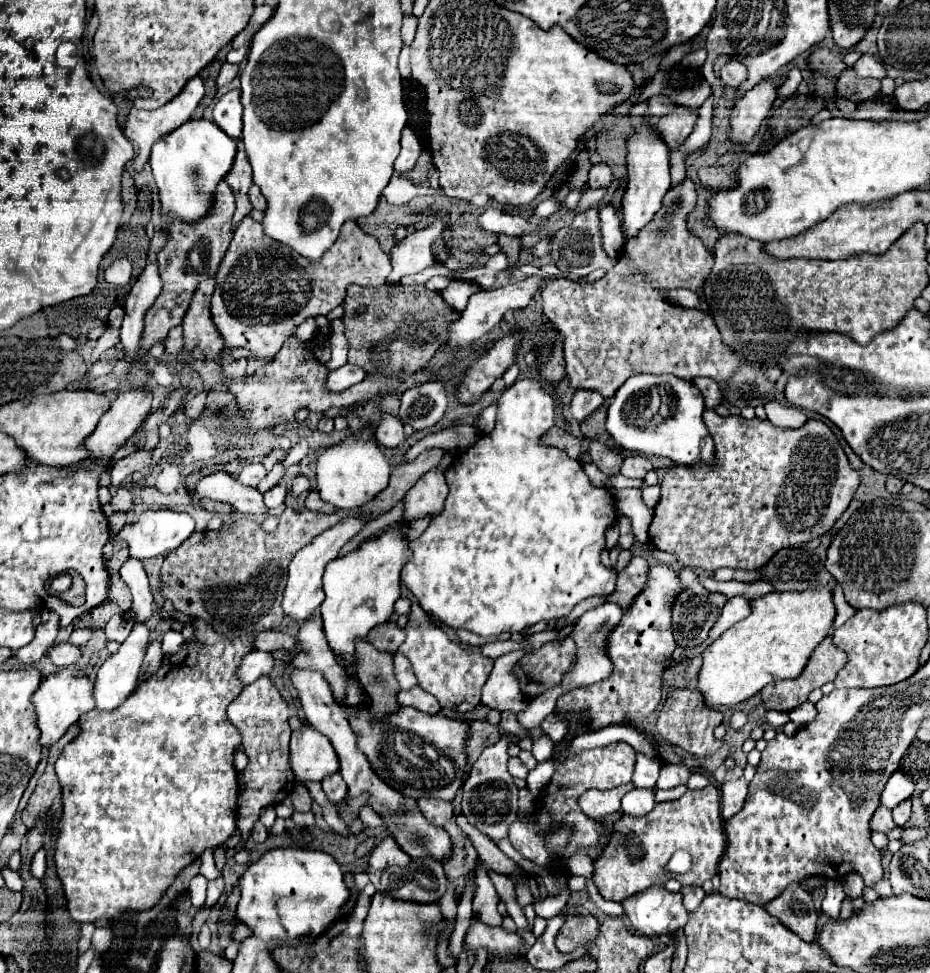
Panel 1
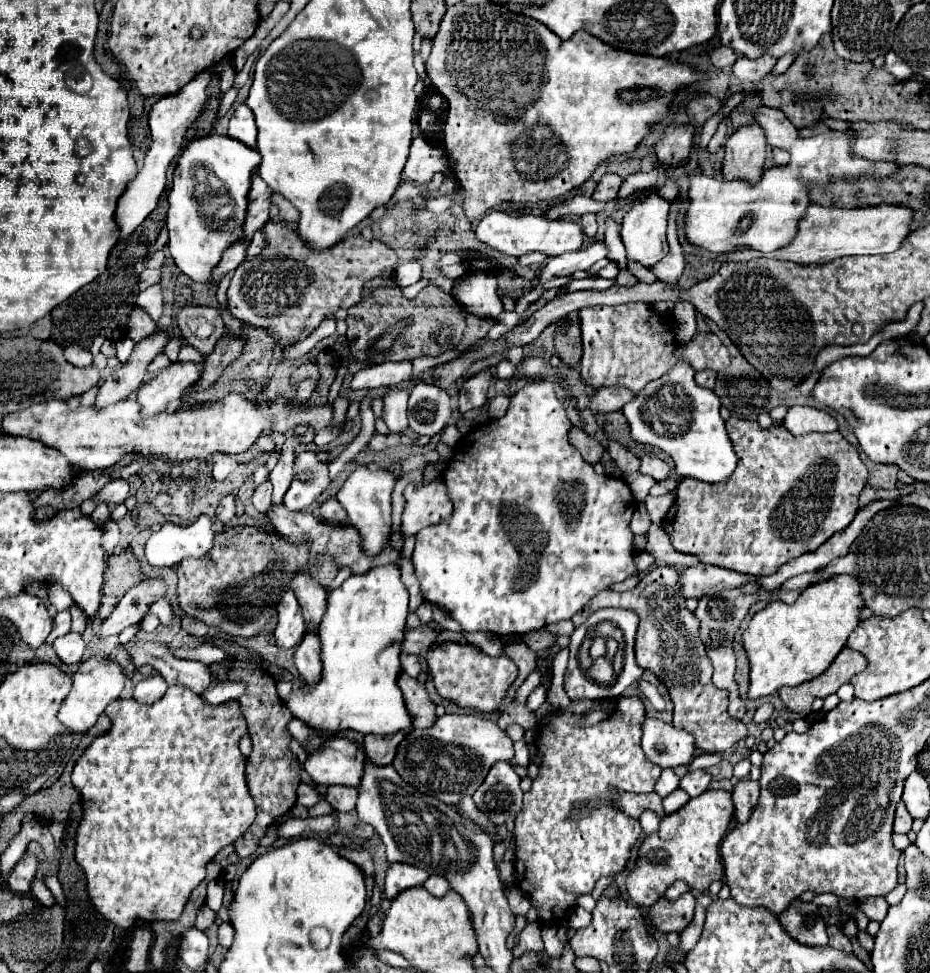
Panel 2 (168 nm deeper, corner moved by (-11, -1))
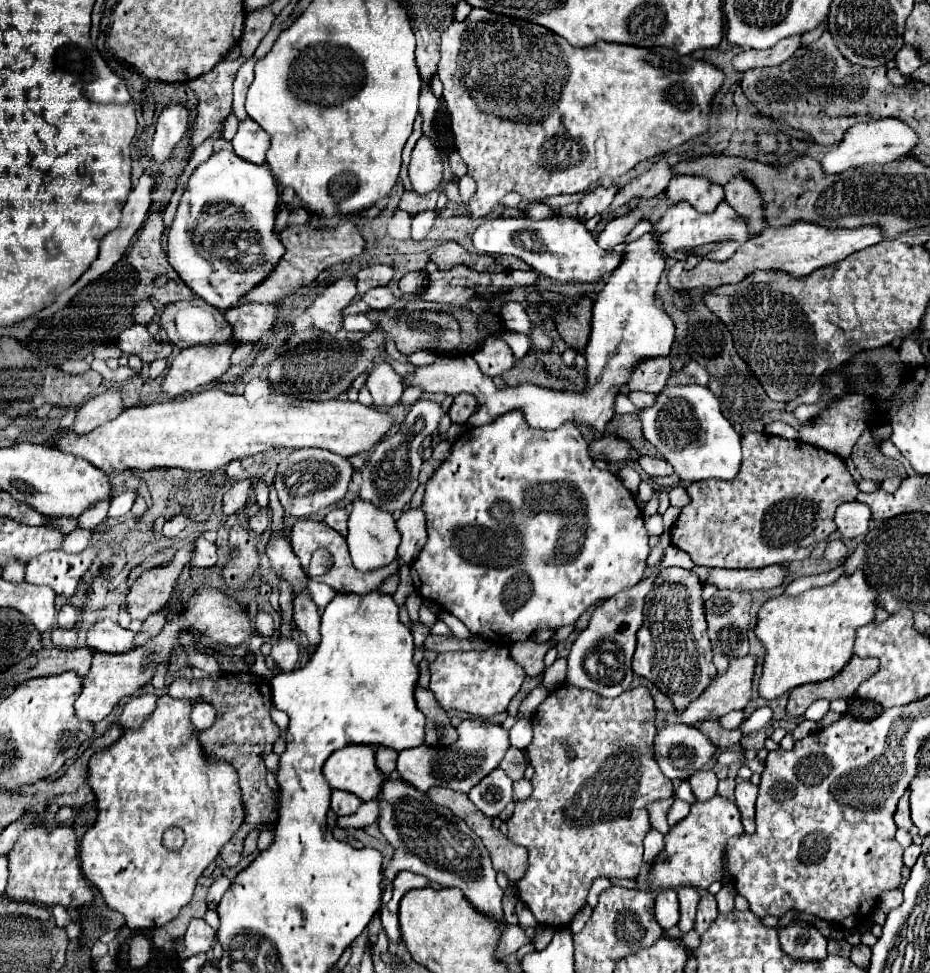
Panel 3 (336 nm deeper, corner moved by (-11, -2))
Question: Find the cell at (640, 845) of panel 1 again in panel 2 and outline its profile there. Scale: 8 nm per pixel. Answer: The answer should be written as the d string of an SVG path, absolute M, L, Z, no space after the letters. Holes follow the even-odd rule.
M707 790L701 796L691 798L677 812L667 814L661 820L659 830L645 836L639 846L637 862L627 874L629 900L641 908L647 908L655 904L675 880L687 882L697 894L707 892L713 880L723 878L723 862L719 850L731 826L733 814L735 808L731 792L727 790Z

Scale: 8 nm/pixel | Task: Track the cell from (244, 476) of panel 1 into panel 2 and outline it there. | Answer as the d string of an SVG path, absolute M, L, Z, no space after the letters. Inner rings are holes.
M265 480L257 490L255 490L255 494L253 494L253 506L259 510L259 512L265 512L267 508L269 508L269 504L271 504L271 482L269 480Z

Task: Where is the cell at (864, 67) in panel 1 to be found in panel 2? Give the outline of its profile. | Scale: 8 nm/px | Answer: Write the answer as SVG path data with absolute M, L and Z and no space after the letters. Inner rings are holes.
M887 52L883 68L885 68L887 72L891 72L897 80L907 80L907 78L913 74L911 68L909 68L899 56L895 56L895 52Z

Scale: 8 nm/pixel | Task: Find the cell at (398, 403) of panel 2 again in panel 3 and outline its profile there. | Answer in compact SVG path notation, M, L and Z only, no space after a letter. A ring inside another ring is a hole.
M381 361L367 379L367 389L373 395L375 405L391 407L399 403L403 393L403 379L393 371L393 367L385 361Z

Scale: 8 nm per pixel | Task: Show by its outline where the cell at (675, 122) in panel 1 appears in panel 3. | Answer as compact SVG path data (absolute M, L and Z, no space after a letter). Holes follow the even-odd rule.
M661 155L649 171L645 171L643 175L635 177L631 183L627 183L623 189L617 191L615 201L611 203L611 209L617 209L621 205L625 205L631 199L641 199L641 197L655 197L659 193L665 191L665 187L669 185L673 173L669 163L665 161L665 155Z

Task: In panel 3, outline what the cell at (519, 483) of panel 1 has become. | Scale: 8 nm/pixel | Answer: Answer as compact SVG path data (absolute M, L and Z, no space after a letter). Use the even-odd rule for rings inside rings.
M511 411L501 415L489 425L471 429L463 437L459 437L445 461L435 469L431 479L425 483L425 497L423 497L423 513L427 517L427 545L419 553L419 557L411 565L411 579L415 589L425 601L431 601L433 605L453 613L457 619L461 619L467 629L487 639L489 643L515 643L521 639L529 639L537 629L559 629L565 625L575 625L577 619L595 603L613 597L615 593L629 589L637 585L647 569L647 557L649 557L649 545L647 545L647 529L643 525L643 515L631 495L621 483L617 475L611 471L601 471L593 465L593 459L589 455L589 445L581 437L575 423L563 423L563 427L553 431L537 431L527 425L525 417L519 415L521 411Z

